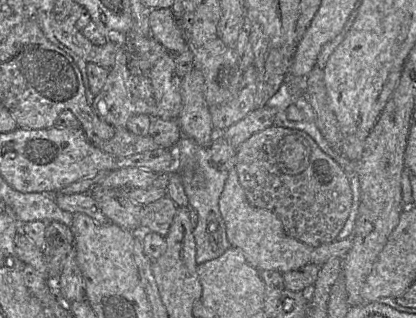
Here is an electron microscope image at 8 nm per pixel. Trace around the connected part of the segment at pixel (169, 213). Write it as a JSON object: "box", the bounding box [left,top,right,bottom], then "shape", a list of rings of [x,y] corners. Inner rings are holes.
{"box":[142,196,177,237],"shape":[[[168,196],[143,207],[142,229],[166,237],[177,211],[174,201]]]}

